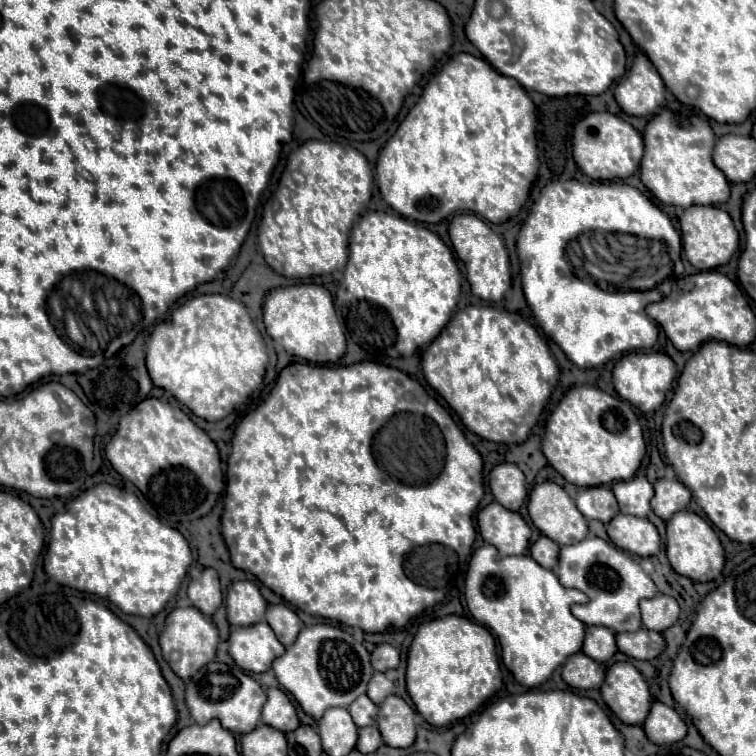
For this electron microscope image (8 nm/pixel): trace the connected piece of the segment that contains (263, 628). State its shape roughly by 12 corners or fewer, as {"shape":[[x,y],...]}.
{"shape":[[265,621],[231,627],[229,655],[263,673],[285,647]]}

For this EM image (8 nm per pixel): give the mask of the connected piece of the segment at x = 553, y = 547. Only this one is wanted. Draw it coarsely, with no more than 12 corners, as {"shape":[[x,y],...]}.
{"shape":[[541,535],[531,557],[545,569],[559,563],[559,545]]}

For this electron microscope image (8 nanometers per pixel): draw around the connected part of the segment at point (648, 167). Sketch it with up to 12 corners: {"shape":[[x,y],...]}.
{"shape":[[669,101],[643,131],[643,185],[665,205],[721,205],[715,133]]}

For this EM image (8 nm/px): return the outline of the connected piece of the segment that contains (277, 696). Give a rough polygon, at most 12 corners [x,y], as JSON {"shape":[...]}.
{"shape":[[277,687],[267,691],[263,723],[289,733],[297,709]]}

